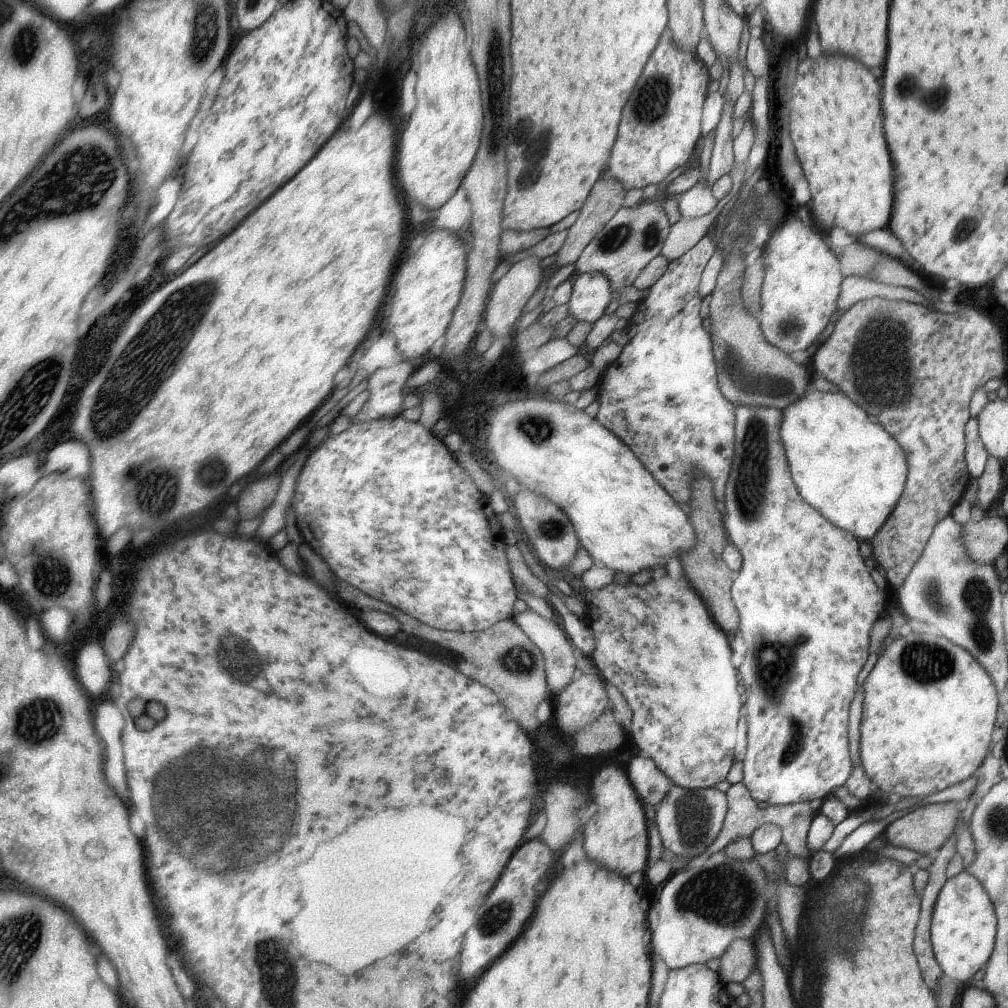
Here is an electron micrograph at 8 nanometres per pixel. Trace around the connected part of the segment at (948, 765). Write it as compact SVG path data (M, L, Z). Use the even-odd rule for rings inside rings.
M929 629L924 634L897 636L877 657L864 683L859 750L861 765L877 784L880 796L930 799L935 792L974 775L986 754L990 754L990 738L998 714L996 686L987 669L964 648Z

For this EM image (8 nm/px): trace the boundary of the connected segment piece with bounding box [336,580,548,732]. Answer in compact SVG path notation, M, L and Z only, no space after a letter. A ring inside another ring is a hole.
M338 580L336 586L340 590L340 596L346 602L358 604L364 610L390 612L392 616L396 616L396 620L400 620L400 624L406 626L406 632L420 636L428 642L436 642L436 644L456 652L458 656L462 657L458 666L460 672L466 676L472 676L472 680L478 680L480 684L486 684L494 692L500 692L500 700L504 700L504 704L508 704L508 708L512 708L512 712L516 712L516 720L520 720L520 726L524 730L532 732L541 727L535 712L538 704L546 698L548 693L546 661L540 648L522 632L522 628L514 622L514 619L501 620L500 624L494 624L480 632L442 632L442 630L434 630L434 628L410 618L408 614L404 614L402 610L398 610L394 606L388 606L384 602L378 602L378 600L362 594L360 590L352 588L346 582ZM482 650L488 650L488 652L482 654Z

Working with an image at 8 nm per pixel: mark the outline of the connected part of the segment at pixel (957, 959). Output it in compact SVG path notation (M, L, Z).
M963 870L942 885L934 904L931 920L931 941L934 956L943 973L961 985L970 980L994 954L996 912L994 902L983 884Z

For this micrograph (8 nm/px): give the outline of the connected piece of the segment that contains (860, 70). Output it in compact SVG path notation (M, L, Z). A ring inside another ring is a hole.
M842 54L822 56L820 62L804 60L796 70L796 82L792 86L789 125L791 138L798 152L802 170L810 182L812 208L840 208L828 212L828 228L842 228L848 234L868 234L890 223L890 212L894 202L894 174L892 160L884 138L882 106L880 106L880 84L870 68L864 68L860 60L842 58Z

